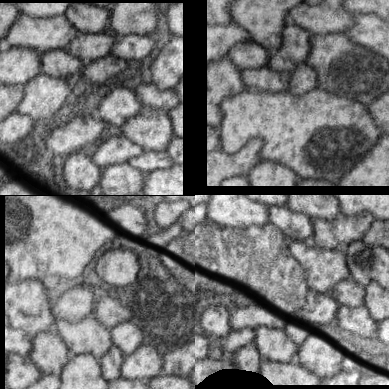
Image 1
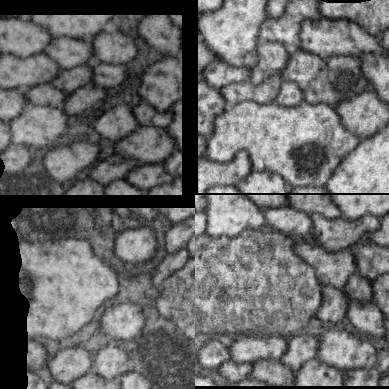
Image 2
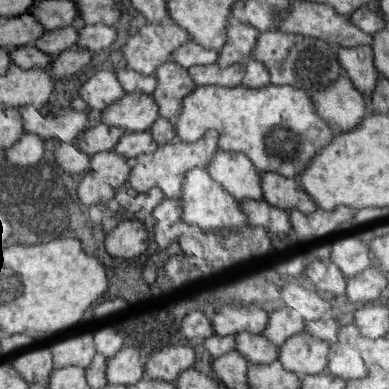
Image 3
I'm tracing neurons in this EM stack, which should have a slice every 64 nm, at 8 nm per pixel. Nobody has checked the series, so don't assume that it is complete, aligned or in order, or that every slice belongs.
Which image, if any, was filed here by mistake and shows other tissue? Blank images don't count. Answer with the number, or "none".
none

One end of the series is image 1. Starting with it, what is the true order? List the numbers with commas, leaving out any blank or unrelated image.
1, 3, 2

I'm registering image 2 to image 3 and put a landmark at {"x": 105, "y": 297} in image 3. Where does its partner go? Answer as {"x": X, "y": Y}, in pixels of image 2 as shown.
{"x": 119, "y": 299}

